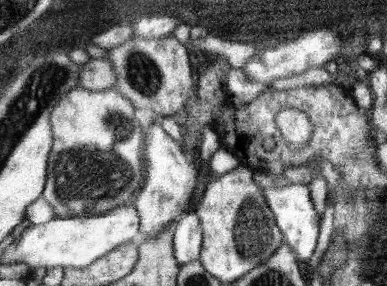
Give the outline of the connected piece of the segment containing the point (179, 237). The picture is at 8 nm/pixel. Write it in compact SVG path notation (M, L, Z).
M187 212L177 220L173 236L173 256L177 258L179 266L199 260L201 244L203 244L203 230L199 216L195 212Z

